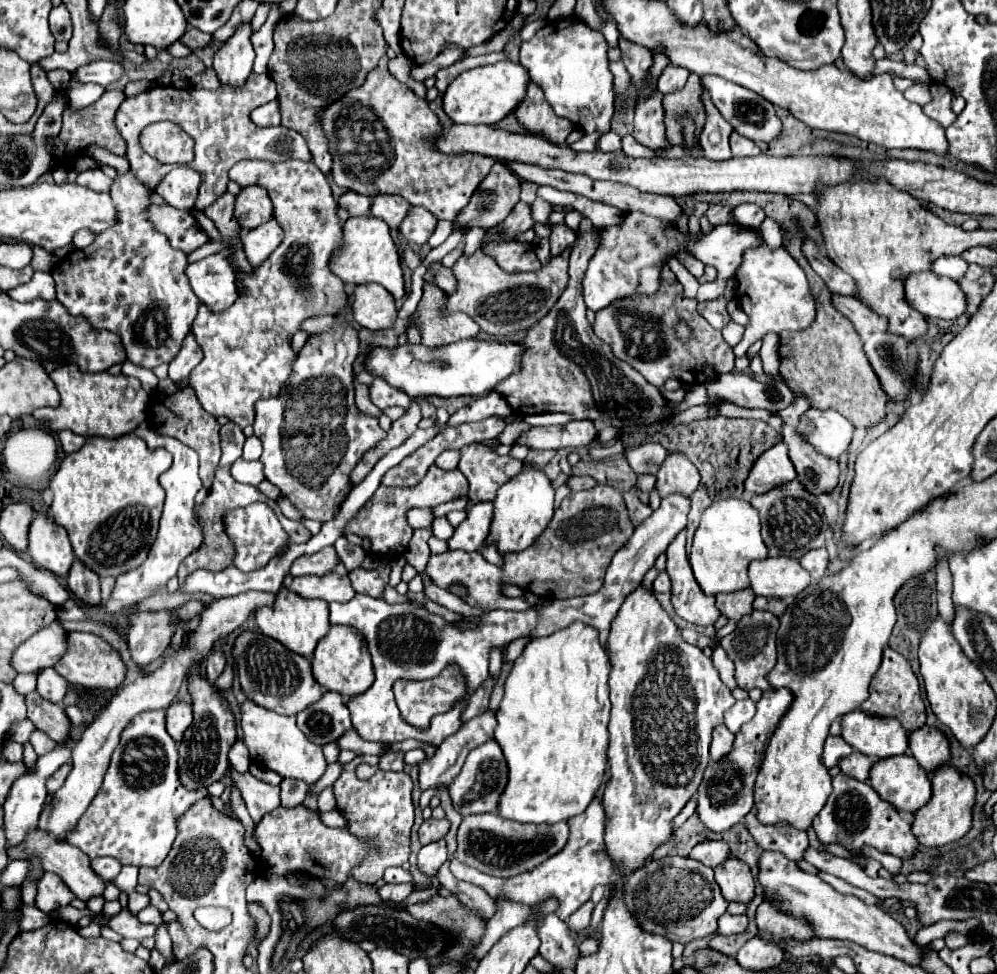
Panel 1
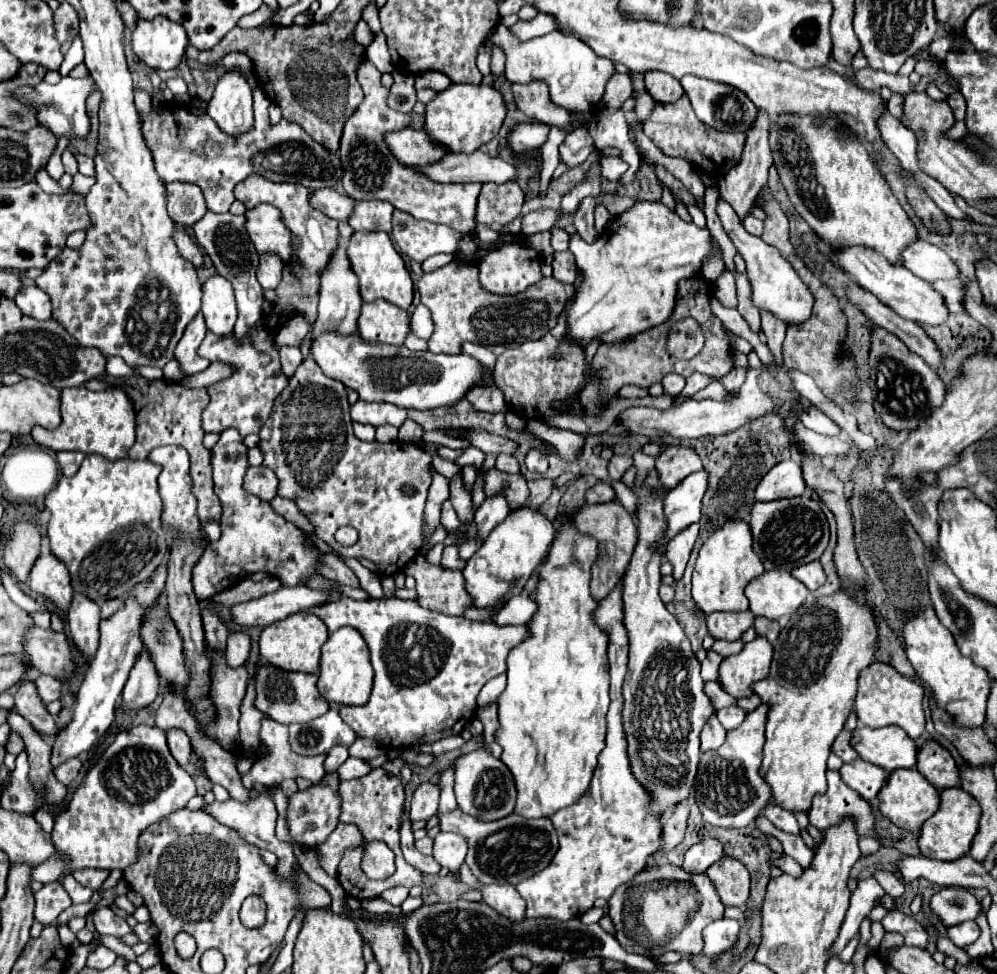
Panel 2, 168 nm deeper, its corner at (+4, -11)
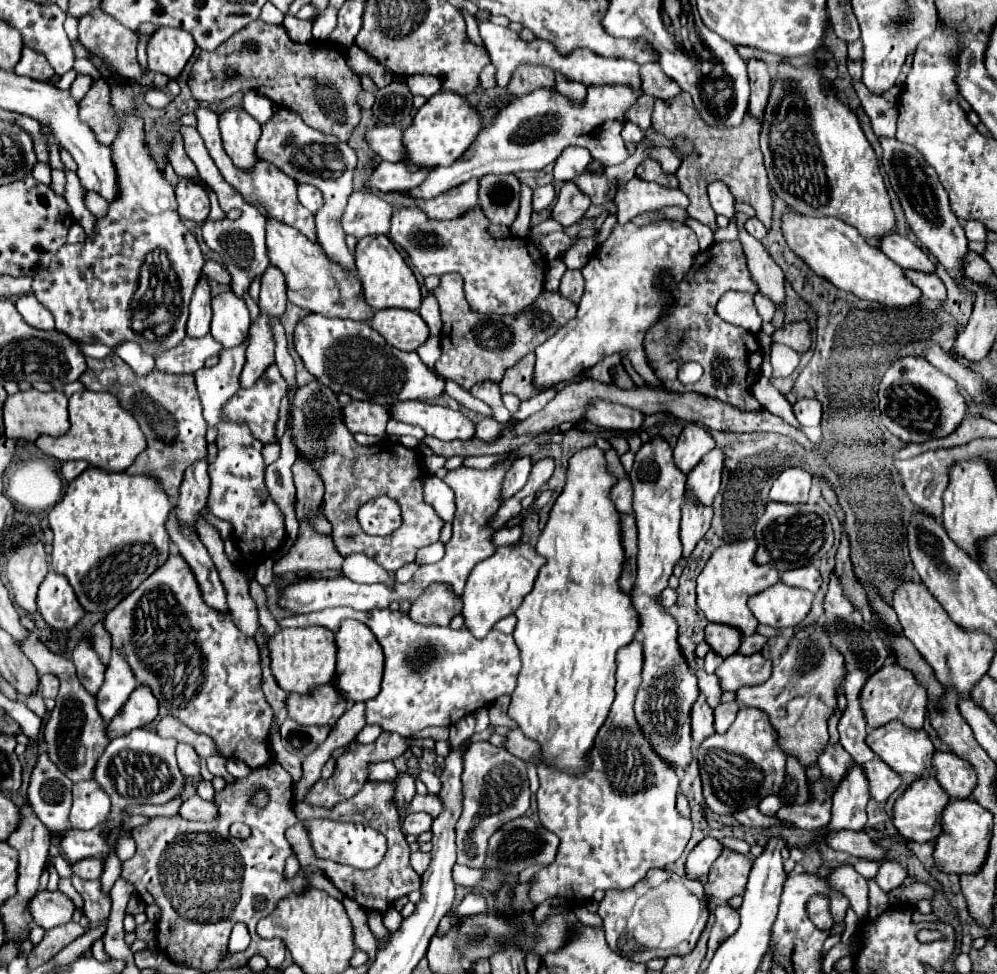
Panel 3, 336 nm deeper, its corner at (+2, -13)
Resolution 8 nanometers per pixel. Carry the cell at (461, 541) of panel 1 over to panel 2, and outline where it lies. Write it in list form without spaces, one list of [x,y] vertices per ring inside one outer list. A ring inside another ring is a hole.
[[[494,495],[494,497],[486,497],[484,503],[480,505],[480,509],[476,511],[474,521],[478,523],[478,539],[486,539],[488,533],[502,521],[508,517],[510,513],[510,505],[506,501],[506,497]]]

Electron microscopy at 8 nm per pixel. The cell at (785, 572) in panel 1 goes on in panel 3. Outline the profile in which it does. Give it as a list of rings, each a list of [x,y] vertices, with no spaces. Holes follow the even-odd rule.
[[[782,581],[752,595],[748,607],[762,625],[776,629],[798,625],[810,611],[814,595],[800,587],[790,587]]]

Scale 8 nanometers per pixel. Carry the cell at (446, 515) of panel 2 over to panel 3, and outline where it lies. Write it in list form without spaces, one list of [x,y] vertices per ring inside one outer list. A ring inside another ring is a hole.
[[[428,475],[424,479],[424,499],[436,509],[442,521],[454,519],[454,493],[436,475]]]

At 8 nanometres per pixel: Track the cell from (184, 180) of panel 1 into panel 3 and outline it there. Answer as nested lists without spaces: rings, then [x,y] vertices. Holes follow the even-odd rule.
[[[178,181],[176,185],[176,201],[178,201],[178,215],[188,221],[204,223],[210,213],[210,199],[208,193],[192,183],[192,181]]]

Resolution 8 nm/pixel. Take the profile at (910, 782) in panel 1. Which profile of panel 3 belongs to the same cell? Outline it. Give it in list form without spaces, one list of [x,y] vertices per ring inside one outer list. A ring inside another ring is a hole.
[[[930,775],[928,777],[918,777],[896,799],[892,823],[898,829],[898,833],[904,839],[908,839],[908,841],[916,841],[916,843],[934,841],[940,835],[940,831],[942,831],[940,829],[940,821],[942,821],[942,811],[944,811],[948,801],[950,801],[948,793],[944,793],[944,789],[936,783],[934,777],[930,777]]]

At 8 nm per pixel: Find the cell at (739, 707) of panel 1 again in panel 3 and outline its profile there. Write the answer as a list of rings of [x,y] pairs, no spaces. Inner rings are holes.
[[[722,703],[714,709],[714,719],[716,719],[716,731],[718,733],[724,733],[730,723],[736,719],[736,713],[738,713],[738,703]]]

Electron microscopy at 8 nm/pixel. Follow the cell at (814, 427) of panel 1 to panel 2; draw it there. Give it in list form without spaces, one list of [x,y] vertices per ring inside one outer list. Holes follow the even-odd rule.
[[[810,407],[806,409],[806,413],[802,413],[802,423],[804,427],[822,435],[840,435],[840,427],[816,407]]]

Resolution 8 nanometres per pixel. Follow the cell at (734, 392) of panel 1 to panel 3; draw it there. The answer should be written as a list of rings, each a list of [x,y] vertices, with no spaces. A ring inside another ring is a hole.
[[[598,401],[592,407],[588,407],[588,413],[584,413],[584,419],[588,419],[590,423],[594,423],[598,427],[616,429],[616,431],[636,431],[638,433],[644,427],[646,415],[632,409],[632,407]]]

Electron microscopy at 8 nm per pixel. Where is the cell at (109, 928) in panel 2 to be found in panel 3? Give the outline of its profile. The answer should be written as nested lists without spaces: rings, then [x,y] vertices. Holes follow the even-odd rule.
[[[72,875],[72,885],[84,899],[84,915],[88,917],[90,923],[96,923],[100,919],[108,919],[110,899],[106,895],[102,895],[100,881],[86,881],[86,879]]]

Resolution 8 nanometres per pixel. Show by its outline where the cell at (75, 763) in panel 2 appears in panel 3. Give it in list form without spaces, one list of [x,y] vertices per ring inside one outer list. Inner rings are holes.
[[[30,631],[28,639],[24,643],[20,643],[20,647],[28,655],[28,659],[34,663],[34,667],[38,667],[38,673],[52,673],[60,679],[60,693],[56,695],[56,707],[52,709],[50,719],[44,725],[44,741],[46,741],[50,759],[56,761],[58,769],[72,783],[90,779],[96,759],[102,755],[104,747],[108,745],[106,725],[96,711],[96,699],[80,683],[74,663],[62,655],[52,653],[46,645],[42,645],[34,631]]]

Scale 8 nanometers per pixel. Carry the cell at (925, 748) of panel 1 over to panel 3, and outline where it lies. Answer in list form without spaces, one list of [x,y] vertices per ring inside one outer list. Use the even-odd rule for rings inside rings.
[[[936,751],[932,767],[936,771],[936,781],[950,795],[950,799],[970,797],[972,787],[976,785],[976,773],[968,761],[960,761],[956,755],[946,751]]]

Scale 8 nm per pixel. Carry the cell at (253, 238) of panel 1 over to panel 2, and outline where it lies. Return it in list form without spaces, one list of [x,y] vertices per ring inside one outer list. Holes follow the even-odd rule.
[[[264,253],[260,255],[260,265],[258,265],[258,283],[262,285],[264,291],[276,289],[278,281],[282,279],[282,261],[274,253]]]

